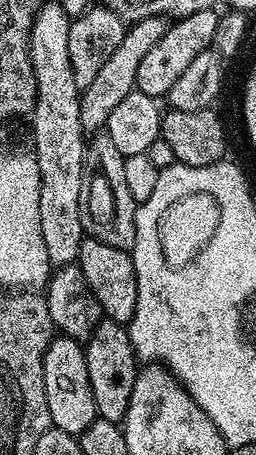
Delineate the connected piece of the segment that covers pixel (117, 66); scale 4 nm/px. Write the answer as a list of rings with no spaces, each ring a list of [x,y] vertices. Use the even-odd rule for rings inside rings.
[[[150,17],[134,22],[124,32],[121,43],[117,43],[117,51],[113,51],[113,55],[109,55],[109,59],[101,66],[101,71],[97,71],[93,83],[82,86],[79,106],[84,134],[94,135],[100,132],[106,126],[113,107],[117,107],[117,103],[121,103],[125,95],[136,89],[137,66],[141,64],[141,59],[145,59],[145,54],[160,41],[161,35],[165,35],[168,24],[167,17]]]

